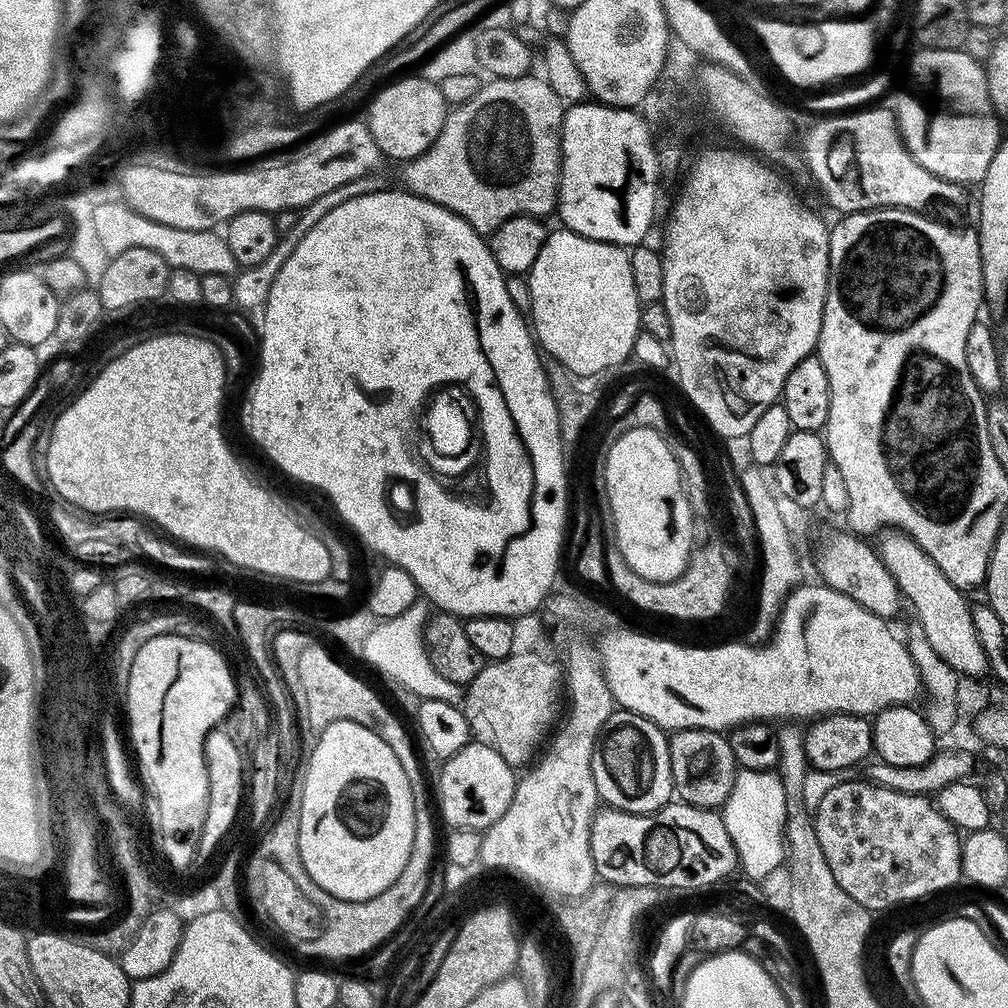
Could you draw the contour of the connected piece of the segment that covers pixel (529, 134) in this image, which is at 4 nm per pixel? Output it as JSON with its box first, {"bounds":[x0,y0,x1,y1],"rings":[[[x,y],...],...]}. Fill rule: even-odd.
{"bounds":[404,74,566,234],"rings":[[[527,74],[520,77],[510,77],[508,79],[492,78],[481,83],[478,94],[470,98],[470,102],[462,102],[455,105],[444,117],[444,125],[438,134],[438,138],[433,142],[421,156],[416,156],[413,160],[407,161],[404,168],[404,184],[409,193],[413,196],[421,196],[423,200],[434,202],[442,206],[445,212],[452,213],[453,217],[465,220],[469,228],[478,234],[490,234],[515,216],[535,216],[537,218],[548,218],[548,215],[555,213],[558,208],[558,197],[560,194],[560,131],[566,111],[565,101],[561,100],[558,94],[548,85],[548,81],[539,75]]]}

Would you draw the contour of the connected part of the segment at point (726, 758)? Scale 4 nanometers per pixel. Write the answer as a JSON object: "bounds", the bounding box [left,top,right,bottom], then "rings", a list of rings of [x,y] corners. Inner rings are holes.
{"bounds":[668,728,738,809],"rings":[[[678,728],[668,736],[668,753],[675,795],[695,808],[722,809],[738,775],[737,760],[729,737],[705,728]]]}

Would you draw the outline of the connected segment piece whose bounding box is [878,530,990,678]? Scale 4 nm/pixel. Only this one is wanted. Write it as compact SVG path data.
M889 531L889 536L884 536L878 543L878 553L886 570L893 575L894 582L900 589L901 597L912 603L914 618L922 624L926 632L927 641L934 648L935 654L949 664L961 677L988 676L990 669L988 658L982 648L982 642L978 642L978 634L974 630L972 608L961 589L955 588L934 566L934 562L906 535L899 531Z

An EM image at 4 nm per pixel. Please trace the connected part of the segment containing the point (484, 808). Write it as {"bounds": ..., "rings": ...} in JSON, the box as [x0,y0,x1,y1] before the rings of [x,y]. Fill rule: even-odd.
{"bounds":[434,742,518,830],"rings":[[[469,742],[452,757],[445,759],[442,766],[444,766],[444,769],[440,772],[440,781],[434,784],[434,792],[438,797],[439,815],[442,817],[442,820],[442,815],[444,815],[445,822],[449,824],[449,829],[485,830],[492,823],[496,822],[498,818],[501,818],[502,814],[506,813],[511,799],[514,798],[518,776],[493,745]]]}

